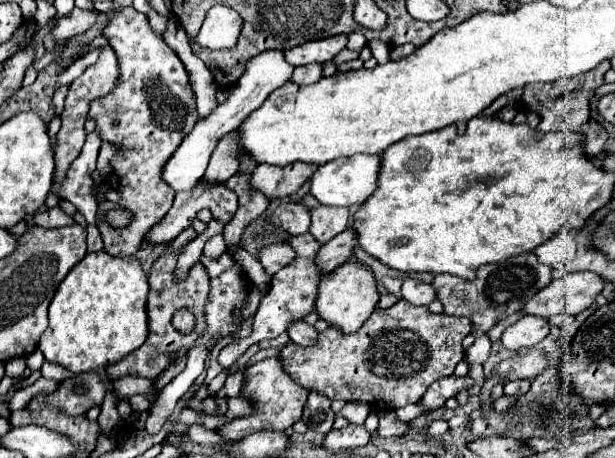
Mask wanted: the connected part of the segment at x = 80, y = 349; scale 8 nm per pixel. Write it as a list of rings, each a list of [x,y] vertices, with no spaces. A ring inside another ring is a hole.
[[[105,250],[87,254],[79,264],[73,266],[73,270],[65,276],[65,280],[59,284],[51,304],[49,304],[49,326],[41,334],[39,350],[43,352],[45,360],[55,362],[59,366],[65,366],[67,370],[79,374],[79,372],[91,372],[105,368],[109,364],[119,362],[133,350],[137,350],[147,336],[147,276],[141,268],[141,262],[135,256],[127,258],[115,258],[107,254]]]

